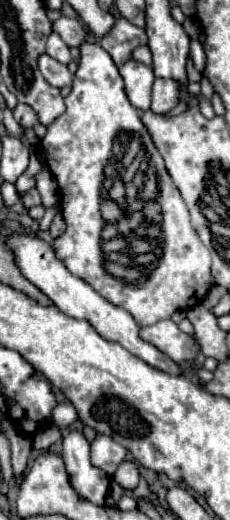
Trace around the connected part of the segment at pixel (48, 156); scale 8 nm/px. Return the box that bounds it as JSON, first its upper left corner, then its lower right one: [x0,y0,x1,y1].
[40,41,214,327]

